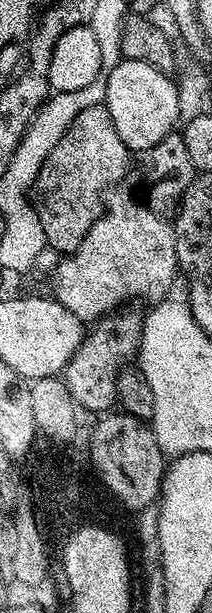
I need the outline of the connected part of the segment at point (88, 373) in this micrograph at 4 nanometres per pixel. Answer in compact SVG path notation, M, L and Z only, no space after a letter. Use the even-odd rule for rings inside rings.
M111 314L109 316L102 317L101 320L97 321L96 328L99 328L102 333L98 337L90 336L90 334L83 335L82 344L76 350L76 354L72 359L66 363L64 369L64 379L68 390L72 394L75 405L79 409L85 410L85 408L91 408L92 411L98 412L97 414L105 413L107 410L115 407L118 398L118 373L123 367L122 364L126 359L131 359L132 353L137 349L139 337L134 336L129 332L129 328L134 330L141 329L143 317L139 316L118 316L122 314Z

